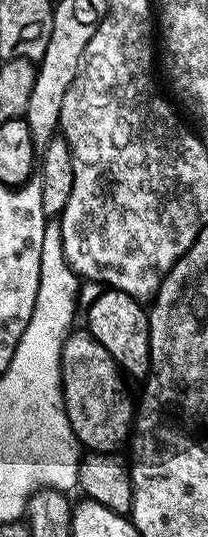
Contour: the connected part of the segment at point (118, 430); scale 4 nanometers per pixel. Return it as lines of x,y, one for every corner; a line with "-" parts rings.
71,331
66,334
66,341
62,344
62,403
68,415
68,423
79,442
87,450
98,450
108,453
117,450
117,445
125,446
132,432
135,402
130,401
130,393
126,390
124,374
118,364
108,355
106,348
88,331

